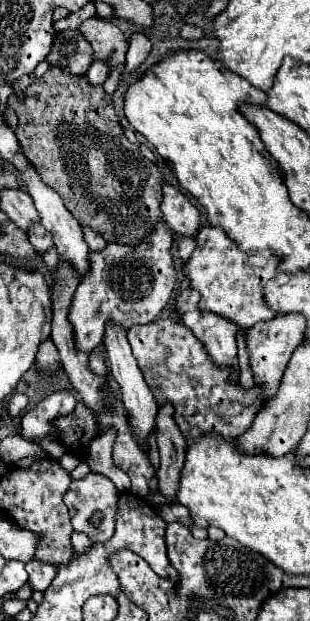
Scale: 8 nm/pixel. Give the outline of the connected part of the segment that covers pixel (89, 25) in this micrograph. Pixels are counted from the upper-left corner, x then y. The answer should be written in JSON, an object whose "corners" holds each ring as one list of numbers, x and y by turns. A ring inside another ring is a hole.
{"corners":[[95,16,85,20,79,32,91,42,95,50,93,56,97,62,105,62,111,70,125,64,125,54,129,46,127,46,125,34,119,30,117,24]]}

